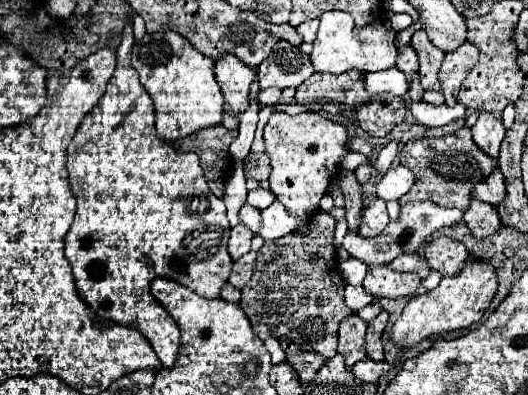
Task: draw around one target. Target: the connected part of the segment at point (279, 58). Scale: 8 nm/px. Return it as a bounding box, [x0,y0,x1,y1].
[258,44,314,88]

